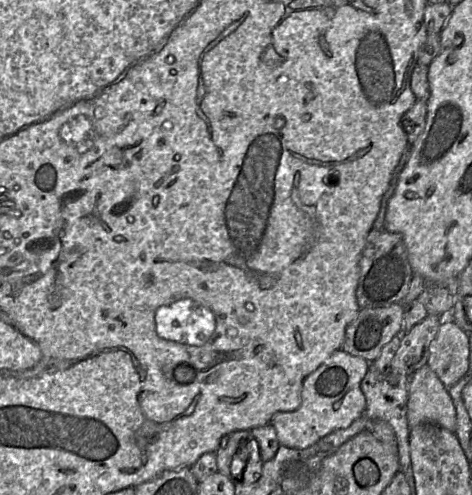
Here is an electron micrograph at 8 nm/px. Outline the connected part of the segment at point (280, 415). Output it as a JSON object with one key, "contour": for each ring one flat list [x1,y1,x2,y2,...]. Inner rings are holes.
{"contour":[[337,350,303,382,302,402,293,412,277,412,271,420,280,445,292,449,305,449,332,432,349,427,363,416,366,399,360,384,370,363,361,357]]}

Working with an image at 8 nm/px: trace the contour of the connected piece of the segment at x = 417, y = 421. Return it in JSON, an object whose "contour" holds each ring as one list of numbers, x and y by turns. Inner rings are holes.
{"contour":[[427,364,410,378,407,423,409,428,434,424,455,434,456,410,448,389]]}

